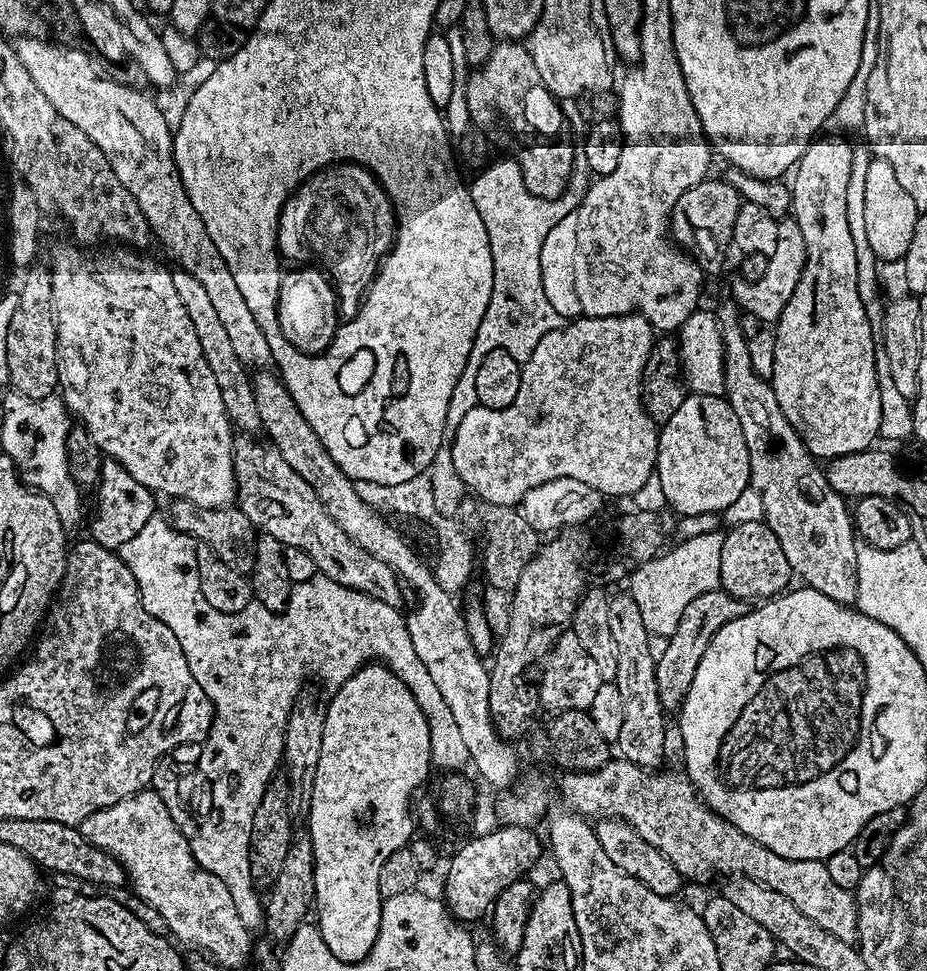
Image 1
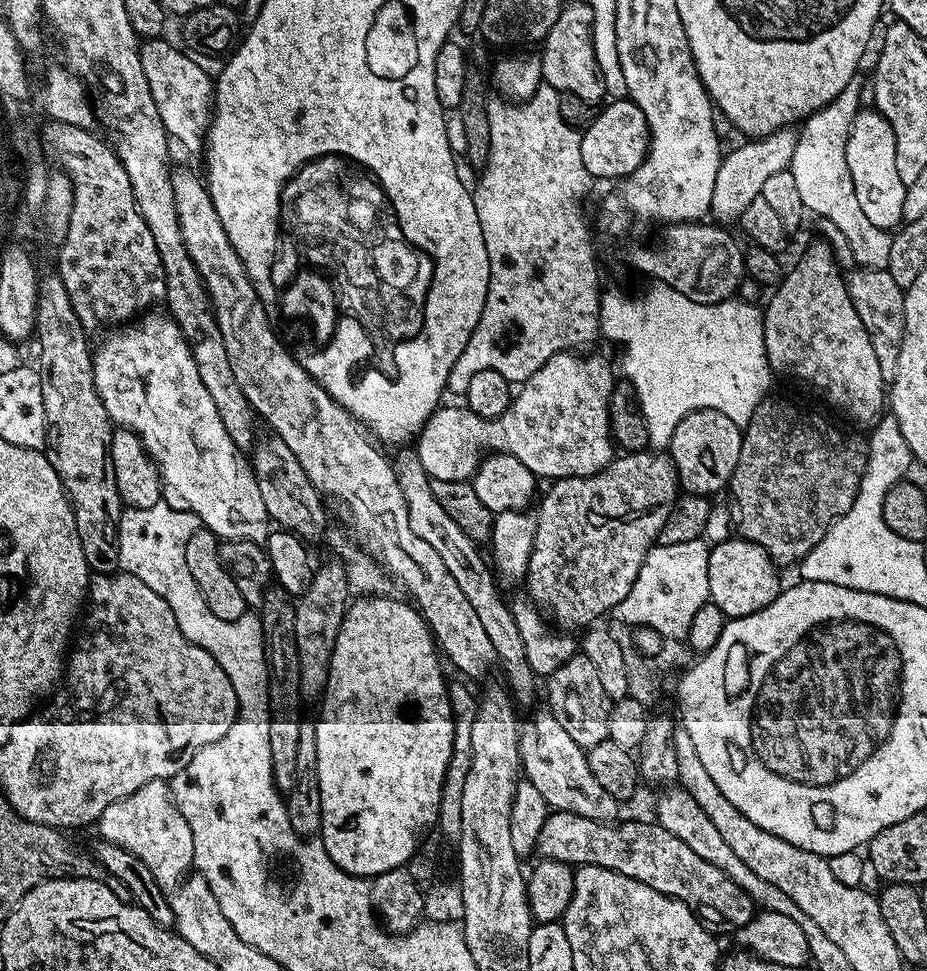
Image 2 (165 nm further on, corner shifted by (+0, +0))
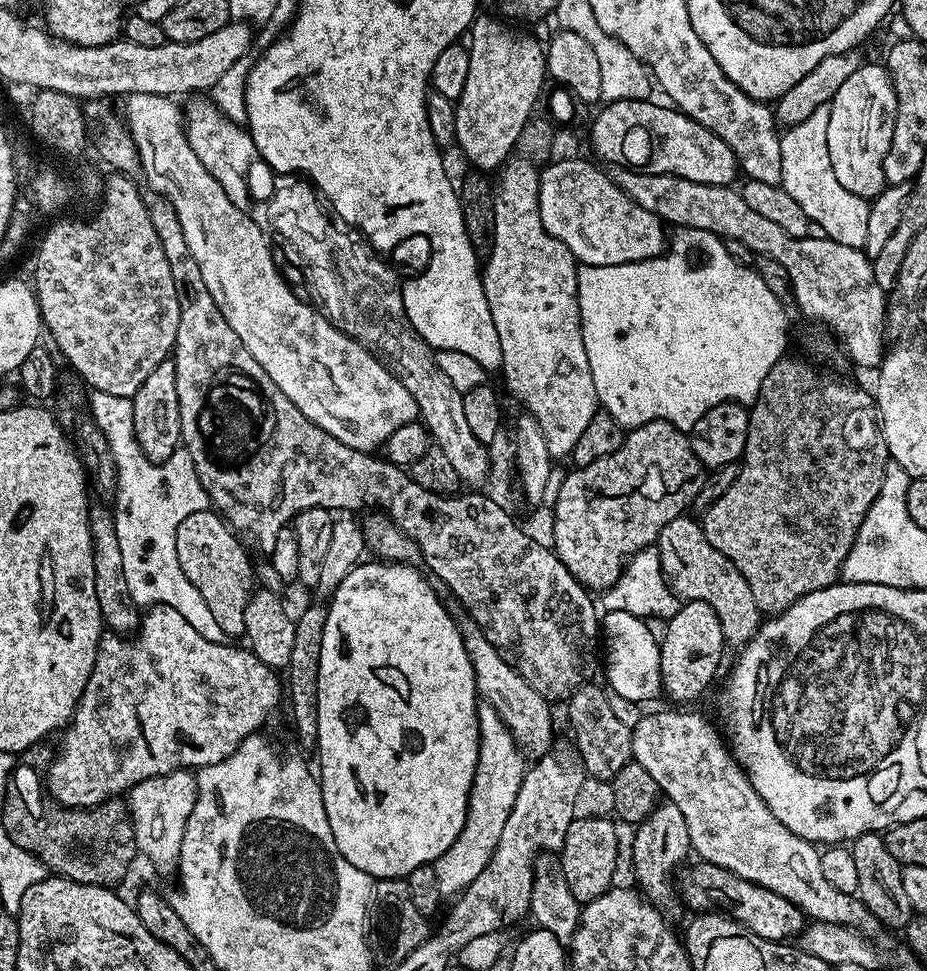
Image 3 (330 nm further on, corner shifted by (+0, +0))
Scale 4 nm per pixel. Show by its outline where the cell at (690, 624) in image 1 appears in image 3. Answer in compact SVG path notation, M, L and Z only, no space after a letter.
M660 802L648 817L635 825L633 832L636 833L632 836L632 872L640 883L639 891L645 900L655 904L657 908L668 910L668 907L678 900L674 877L685 863L683 860L692 852L690 830L686 830L686 818L682 818L682 810L678 810L678 806Z

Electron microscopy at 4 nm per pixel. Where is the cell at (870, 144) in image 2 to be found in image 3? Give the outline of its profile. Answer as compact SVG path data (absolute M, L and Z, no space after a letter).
M883 63L860 65L834 94L830 108L830 122L826 141L829 146L830 163L838 181L854 195L869 202L883 192L884 159L894 138L896 121L896 92L892 88L892 77Z

